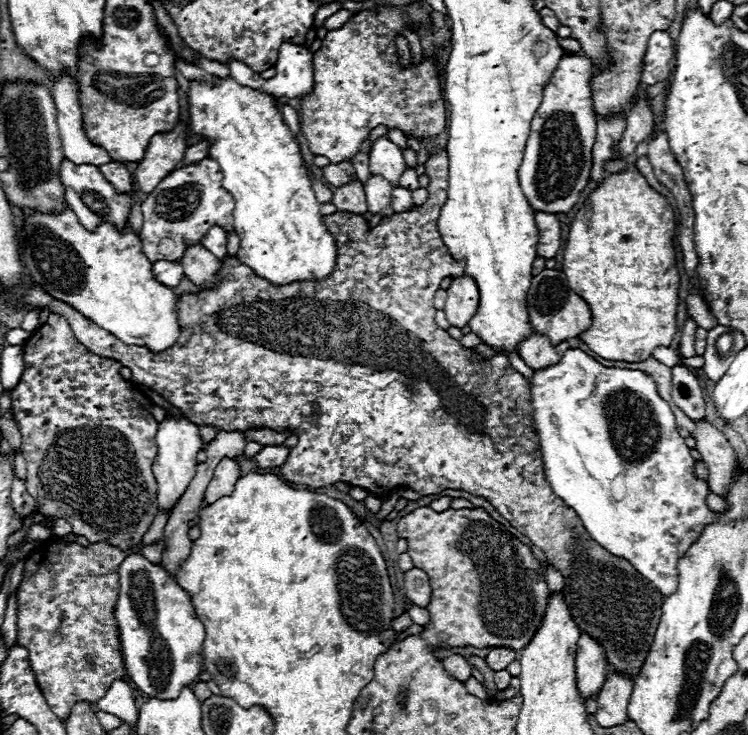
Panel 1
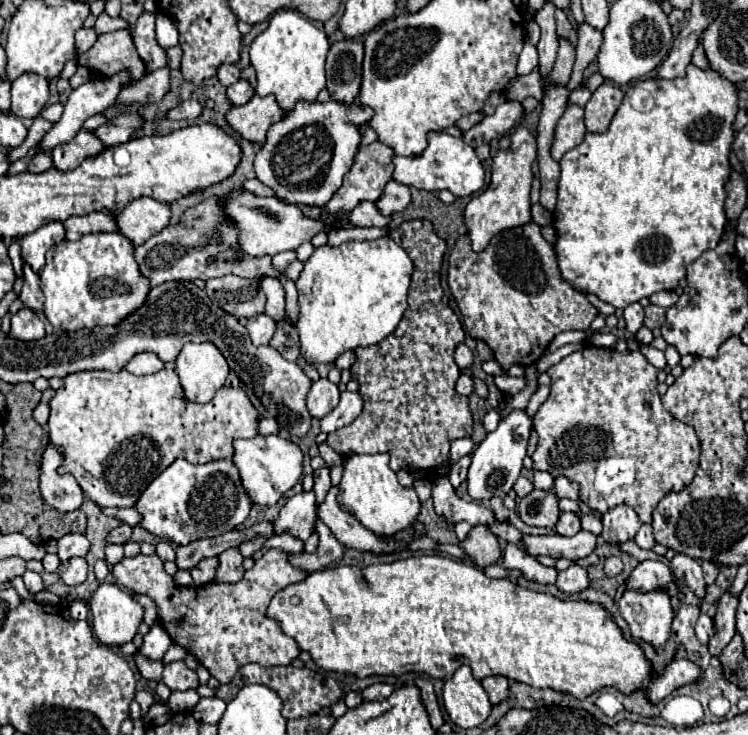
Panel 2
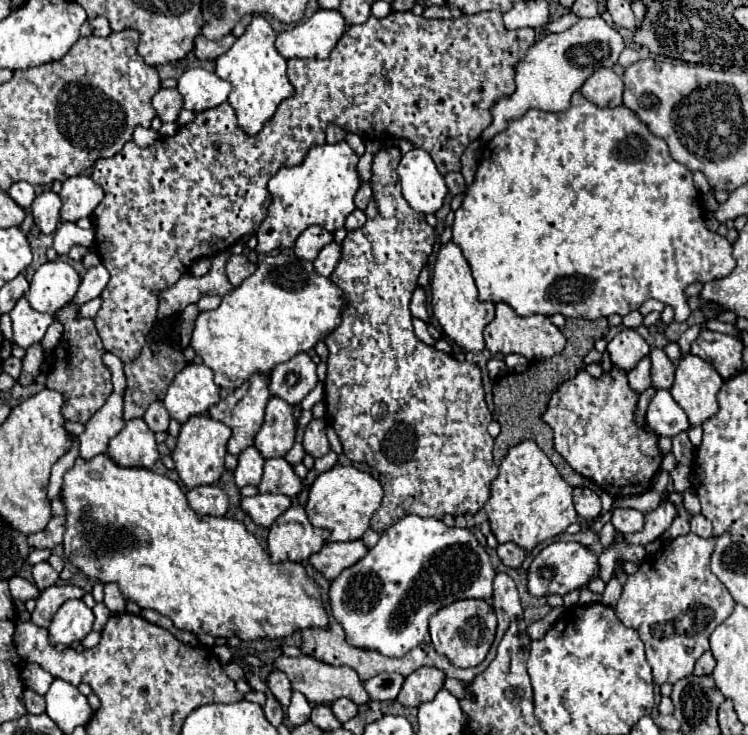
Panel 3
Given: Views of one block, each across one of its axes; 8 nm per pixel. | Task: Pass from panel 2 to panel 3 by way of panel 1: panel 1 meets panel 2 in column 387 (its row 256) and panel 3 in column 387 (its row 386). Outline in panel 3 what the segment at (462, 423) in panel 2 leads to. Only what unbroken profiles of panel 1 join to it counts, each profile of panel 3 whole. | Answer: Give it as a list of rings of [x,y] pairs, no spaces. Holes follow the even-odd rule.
[[[390,146],[390,148],[382,148],[380,152],[376,152],[374,156],[374,164],[372,164],[372,180],[370,180],[370,186],[372,186],[372,200],[368,204],[368,208],[364,210],[366,212],[366,224],[358,230],[352,230],[346,234],[344,242],[342,242],[342,256],[340,256],[340,262],[336,266],[336,270],[330,274],[330,282],[332,284],[338,284],[338,288],[342,288],[344,296],[346,296],[346,312],[342,312],[342,324],[338,328],[334,328],[334,332],[330,332],[330,336],[326,336],[326,346],[330,350],[328,354],[328,376],[326,376],[326,396],[324,396],[324,402],[326,402],[326,422],[334,428],[334,432],[338,434],[340,442],[342,442],[342,450],[346,454],[348,460],[352,462],[366,462],[370,468],[374,468],[378,474],[380,474],[380,484],[384,488],[384,498],[382,498],[382,506],[374,512],[372,520],[370,520],[370,528],[376,530],[376,532],[384,532],[388,530],[392,524],[396,524],[400,518],[404,518],[406,514],[416,514],[416,516],[422,516],[422,518],[436,518],[436,520],[442,520],[444,514],[452,514],[452,516],[460,516],[460,514],[476,514],[484,504],[486,500],[490,498],[490,484],[492,480],[498,476],[498,468],[492,460],[492,436],[488,434],[486,426],[492,422],[492,414],[486,406],[486,400],[484,400],[484,388],[482,388],[482,372],[476,364],[470,364],[470,362],[458,362],[454,360],[450,354],[446,352],[440,352],[436,350],[434,346],[428,346],[424,344],[422,340],[418,340],[414,336],[414,330],[412,330],[412,314],[410,314],[410,298],[412,298],[412,292],[418,284],[418,274],[422,270],[422,266],[428,262],[428,256],[432,252],[432,246],[436,242],[436,232],[432,226],[428,226],[422,218],[420,222],[420,214],[414,212],[410,208],[410,204],[406,204],[402,192],[400,192],[400,184],[398,184],[398,174],[396,174],[396,168],[398,168],[398,162],[400,162],[402,154],[398,148]],[[398,480],[408,480],[410,486],[404,488],[404,486],[398,486],[396,482]]]

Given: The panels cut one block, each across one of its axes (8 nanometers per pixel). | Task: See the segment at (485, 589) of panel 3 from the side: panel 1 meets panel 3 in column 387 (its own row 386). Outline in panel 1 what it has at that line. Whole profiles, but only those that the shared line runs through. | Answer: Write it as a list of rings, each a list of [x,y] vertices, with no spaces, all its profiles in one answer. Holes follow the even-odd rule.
[[[566,350],[556,366],[534,372],[528,380],[534,426],[540,434],[546,480],[582,520],[584,528],[612,556],[628,560],[664,596],[678,588],[678,560],[700,538],[704,524],[716,520],[706,504],[708,484],[694,474],[696,460],[678,434],[674,414],[660,398],[654,380],[628,368],[606,368],[582,350]]]

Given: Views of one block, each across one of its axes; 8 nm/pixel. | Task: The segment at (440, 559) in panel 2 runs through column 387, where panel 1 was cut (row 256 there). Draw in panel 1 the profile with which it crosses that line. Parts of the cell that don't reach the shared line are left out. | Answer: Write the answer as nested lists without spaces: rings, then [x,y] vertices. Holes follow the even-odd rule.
[[[640,98],[634,108],[626,114],[626,130],[620,142],[622,154],[628,162],[626,172],[610,174],[606,182],[596,188],[586,206],[586,212],[572,222],[568,242],[564,248],[564,274],[568,286],[574,294],[578,294],[592,312],[592,326],[580,334],[580,340],[598,356],[616,362],[636,362],[646,360],[658,346],[670,346],[672,338],[678,330],[676,326],[676,306],[678,306],[678,286],[680,276],[676,268],[674,254],[674,228],[676,218],[672,206],[664,196],[660,196],[654,188],[650,188],[644,176],[636,170],[632,152],[636,146],[652,134],[654,128],[654,108],[652,98]]]

